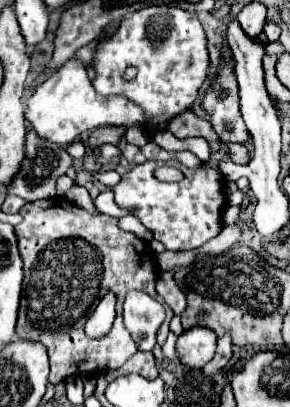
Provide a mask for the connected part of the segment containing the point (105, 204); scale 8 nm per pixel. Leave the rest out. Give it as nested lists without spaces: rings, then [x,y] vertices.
[[[112,190],[100,193],[95,199],[94,204],[101,213],[117,218],[131,215],[134,212],[134,209],[127,209],[127,214],[122,214],[120,207],[114,202],[114,194]]]

